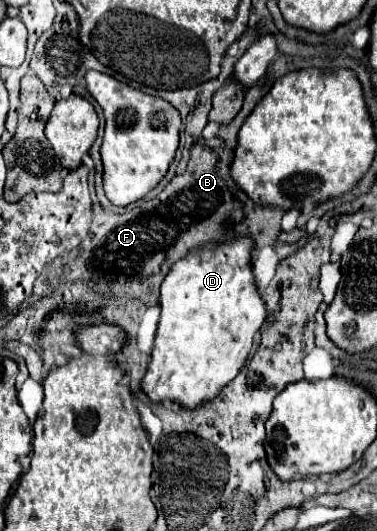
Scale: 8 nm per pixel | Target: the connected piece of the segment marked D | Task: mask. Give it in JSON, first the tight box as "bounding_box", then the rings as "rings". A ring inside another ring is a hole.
{"bounding_box":[143,237,267,409],"rings":[[[237,237],[237,241],[229,241],[229,245],[201,245],[201,249],[193,249],[189,257],[183,257],[173,265],[161,285],[161,319],[151,363],[143,377],[143,391],[151,401],[171,399],[193,409],[215,399],[219,389],[237,377],[251,351],[253,335],[267,317],[267,307],[257,291],[251,267],[253,249],[255,241],[251,237]]]}

